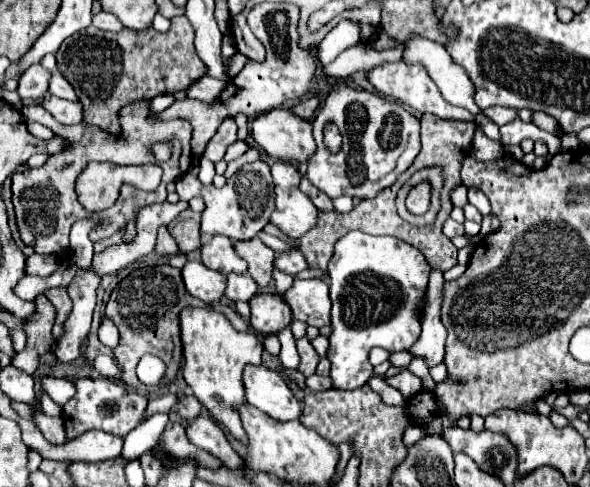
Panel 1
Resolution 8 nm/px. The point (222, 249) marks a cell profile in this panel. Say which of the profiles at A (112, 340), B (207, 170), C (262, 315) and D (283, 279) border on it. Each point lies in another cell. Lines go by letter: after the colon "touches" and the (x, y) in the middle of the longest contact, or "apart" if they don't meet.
A: apart
B: apart
C: apart
D: apart

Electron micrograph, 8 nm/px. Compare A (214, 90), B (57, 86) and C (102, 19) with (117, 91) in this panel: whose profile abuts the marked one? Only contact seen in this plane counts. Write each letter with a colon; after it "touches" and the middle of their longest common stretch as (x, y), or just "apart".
A: touches (193, 83)
B: touches (69, 83)
C: touches (107, 29)

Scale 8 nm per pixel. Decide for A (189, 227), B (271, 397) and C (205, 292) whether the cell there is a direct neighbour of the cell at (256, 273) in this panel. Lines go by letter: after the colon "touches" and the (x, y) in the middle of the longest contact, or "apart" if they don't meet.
A: apart
B: apart
C: apart

